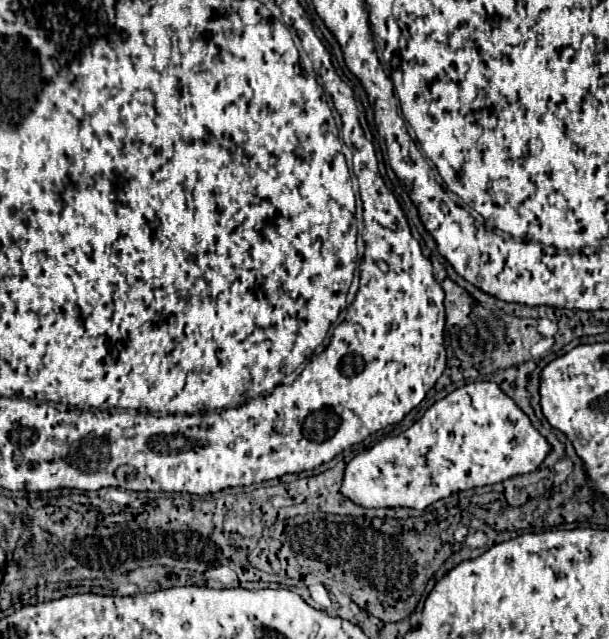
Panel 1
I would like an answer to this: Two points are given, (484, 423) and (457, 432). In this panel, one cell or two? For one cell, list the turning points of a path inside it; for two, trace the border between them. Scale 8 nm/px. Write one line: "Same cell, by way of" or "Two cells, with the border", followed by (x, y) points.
Same cell, by way of (468, 416)

